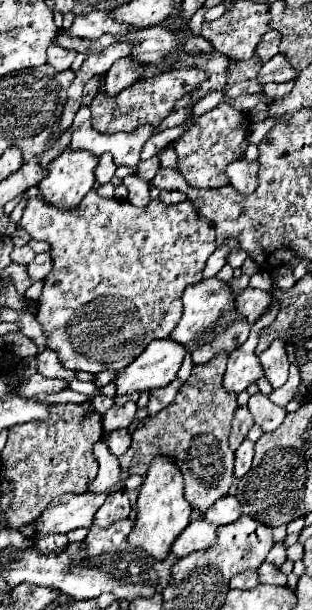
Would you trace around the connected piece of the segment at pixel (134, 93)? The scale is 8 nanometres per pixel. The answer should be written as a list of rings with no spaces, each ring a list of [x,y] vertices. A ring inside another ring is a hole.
[[[192,65],[192,67],[182,67],[182,69],[170,69],[170,71],[158,73],[158,75],[150,77],[150,79],[136,81],[134,85],[126,87],[124,91],[120,91],[120,93],[114,95],[114,97],[106,95],[106,91],[102,91],[102,85],[100,85],[98,95],[96,95],[94,101],[92,101],[92,119],[94,119],[94,129],[100,131],[100,133],[110,135],[110,133],[116,133],[116,131],[134,131],[134,129],[138,129],[140,125],[152,125],[152,127],[158,127],[158,125],[162,123],[162,119],[166,119],[166,117],[174,111],[176,101],[182,99],[184,95],[192,93],[192,91],[194,91],[198,85],[202,85],[206,79],[208,79],[206,71],[202,71],[202,69],[198,69],[198,67]]]

